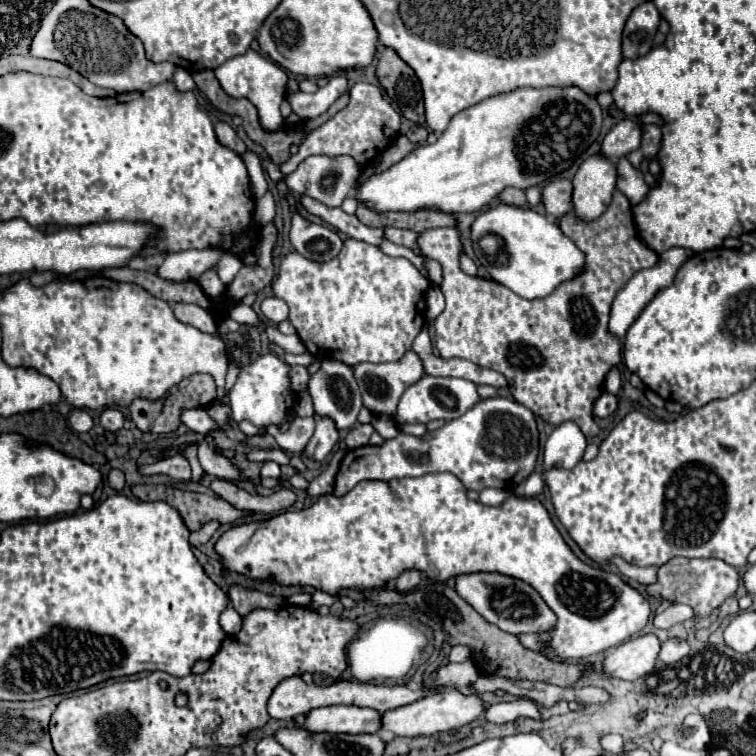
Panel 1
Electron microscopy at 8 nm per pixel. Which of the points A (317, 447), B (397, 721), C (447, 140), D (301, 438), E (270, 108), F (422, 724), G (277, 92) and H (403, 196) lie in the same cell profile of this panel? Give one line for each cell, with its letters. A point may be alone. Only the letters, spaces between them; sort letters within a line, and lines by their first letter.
A
B F
C H
D
E G

